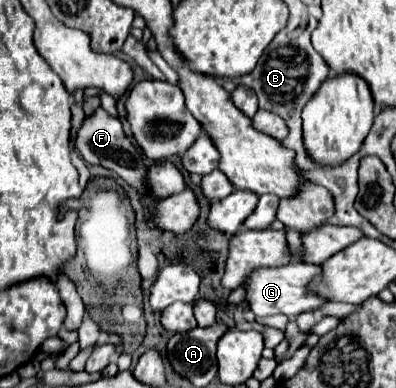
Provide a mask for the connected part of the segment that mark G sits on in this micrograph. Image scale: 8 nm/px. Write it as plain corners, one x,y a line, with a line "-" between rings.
293,262
293,264
281,266
281,268
259,268
245,282
245,286
247,286
247,298
245,300
249,302
251,312
255,316
271,316
271,314
299,316
301,312
317,310
329,302
323,296
317,296
309,288
311,280
315,280
319,274
321,274
321,266
313,266
313,264
305,264
305,262

